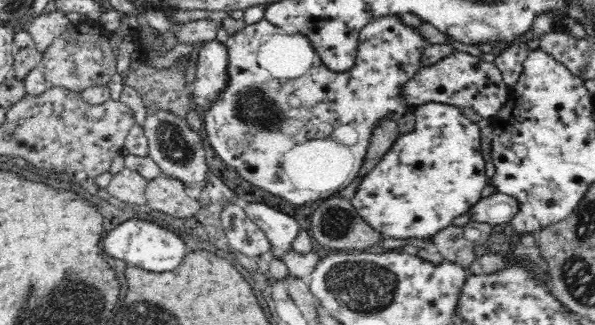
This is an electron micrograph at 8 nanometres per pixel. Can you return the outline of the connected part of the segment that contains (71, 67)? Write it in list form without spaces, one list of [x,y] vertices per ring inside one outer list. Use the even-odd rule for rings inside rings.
[[[83,26],[61,34],[42,54],[44,75],[51,87],[65,88],[81,94],[86,88],[106,86],[116,73],[117,58],[104,34],[93,35]]]

